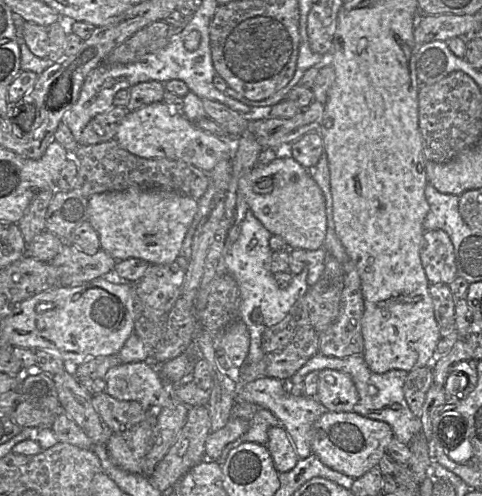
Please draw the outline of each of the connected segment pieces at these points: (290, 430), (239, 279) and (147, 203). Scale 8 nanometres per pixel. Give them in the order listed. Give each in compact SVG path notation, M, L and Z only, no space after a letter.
M263 377L246 384L239 390L236 401L246 401L255 404L258 408L271 411L289 435L299 459L304 459L312 453L311 430L315 421L324 412L316 397L304 395L295 397L289 393L289 381L284 382L276 378Z
M249 210L245 213L239 230L237 240L225 250L224 263L227 272L238 285L240 296L238 318L246 325L249 333L249 349L245 364L254 364L259 362L265 354L261 347L264 331L290 313L294 303L307 292L308 271L305 266L300 273L292 276L286 288L279 289L274 282L273 273L270 271L272 251L269 248L268 240L271 234Z
M129 187L88 198L87 220L96 231L100 249L116 261L137 258L153 264L171 264L198 210L197 200L161 188Z

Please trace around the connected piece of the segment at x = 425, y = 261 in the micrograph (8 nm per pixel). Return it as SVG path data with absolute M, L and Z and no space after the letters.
M443 230L424 231L420 259L429 284L449 285L457 277L454 247Z

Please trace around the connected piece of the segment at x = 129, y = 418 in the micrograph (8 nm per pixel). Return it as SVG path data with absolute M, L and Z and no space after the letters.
M105 391L92 396L91 402L104 425L112 433L123 433L143 421L149 410L137 401L117 400Z

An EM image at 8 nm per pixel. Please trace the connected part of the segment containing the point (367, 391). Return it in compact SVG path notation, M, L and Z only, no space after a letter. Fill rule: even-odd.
M320 353L313 355L291 378L291 383L303 382L310 372L332 369L348 374L353 380L359 395L359 401L353 412L373 420L387 423L393 431L394 438L409 446L411 441L421 432L420 418L415 416L404 398L404 383L408 372L390 370L383 374L372 372L361 354L350 355L345 358L328 357Z

